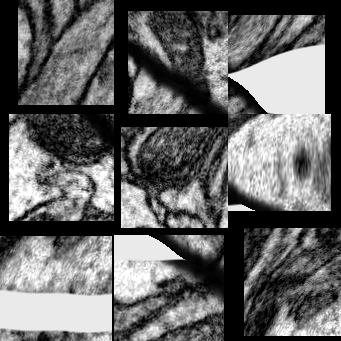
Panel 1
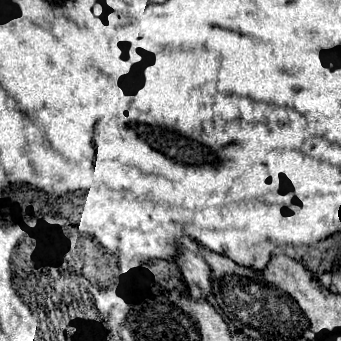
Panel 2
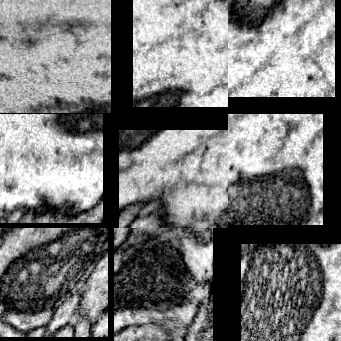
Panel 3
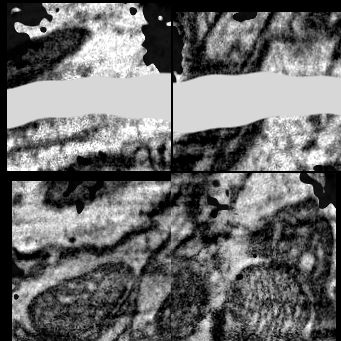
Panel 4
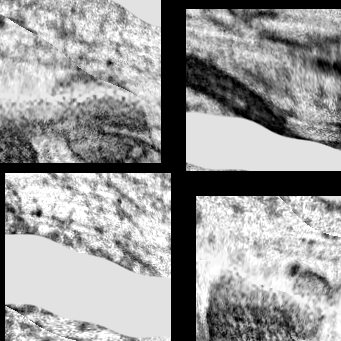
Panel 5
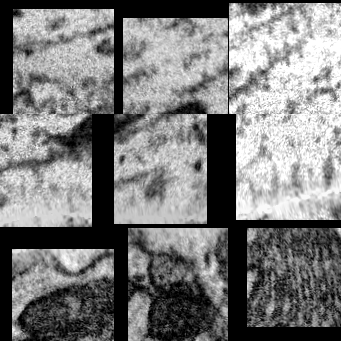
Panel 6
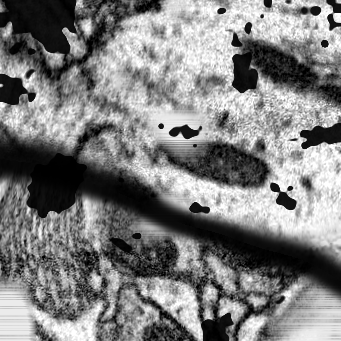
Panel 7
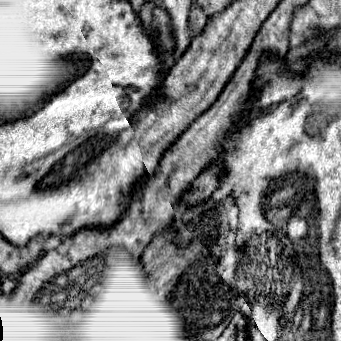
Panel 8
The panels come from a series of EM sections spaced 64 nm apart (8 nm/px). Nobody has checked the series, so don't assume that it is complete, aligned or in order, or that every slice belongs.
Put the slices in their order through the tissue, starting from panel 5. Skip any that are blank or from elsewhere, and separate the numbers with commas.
5, 6, 2, 3, 7, 4, 8, 1

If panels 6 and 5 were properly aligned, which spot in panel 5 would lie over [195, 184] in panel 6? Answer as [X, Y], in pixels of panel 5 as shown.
[321, 244]

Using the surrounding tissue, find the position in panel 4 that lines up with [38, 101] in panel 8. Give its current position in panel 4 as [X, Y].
[24, 77]

